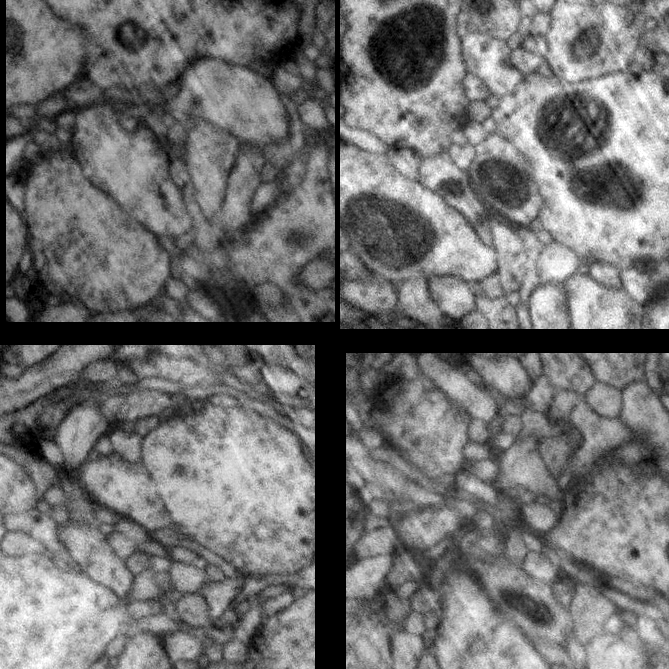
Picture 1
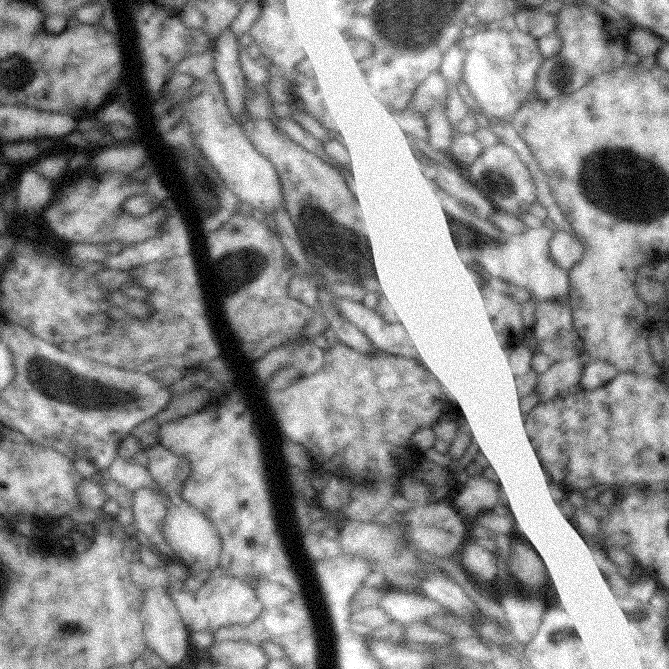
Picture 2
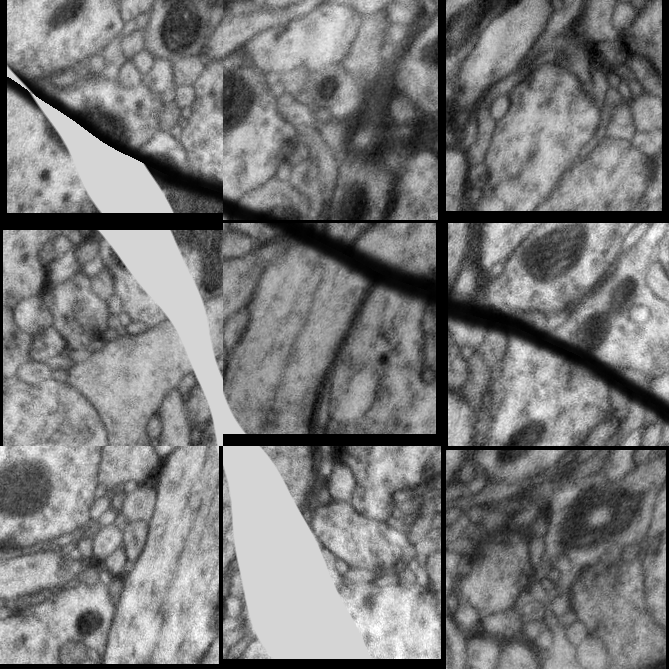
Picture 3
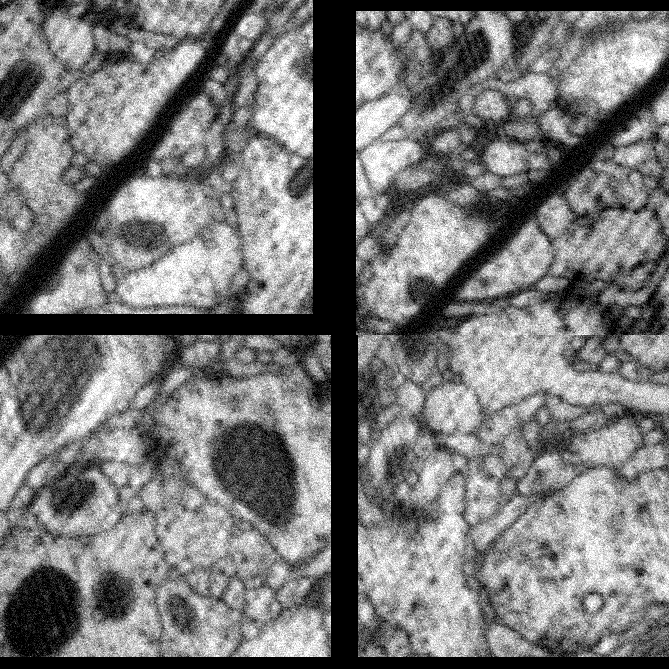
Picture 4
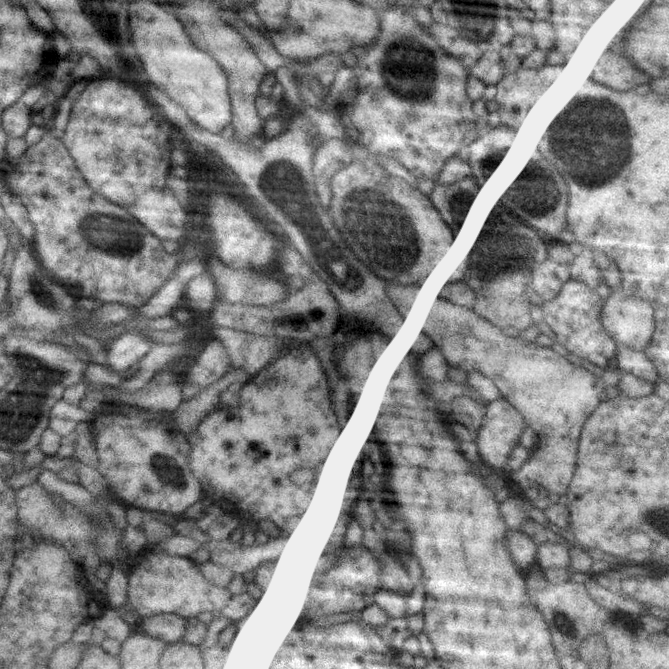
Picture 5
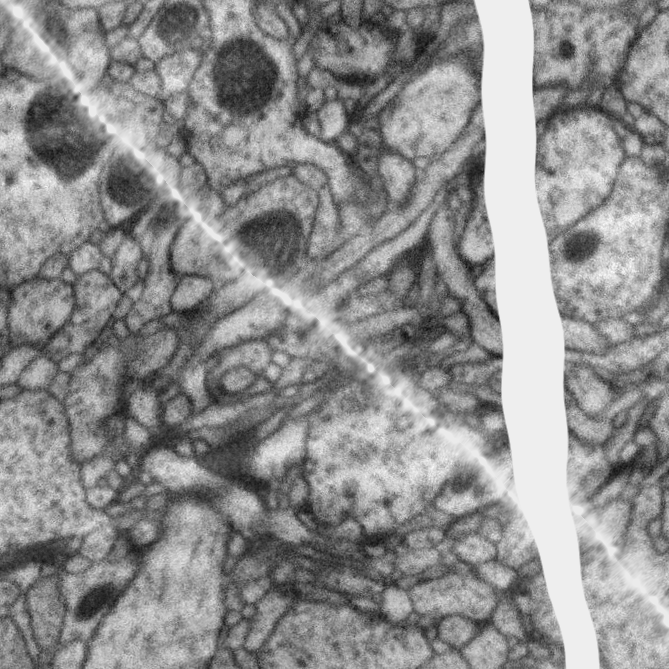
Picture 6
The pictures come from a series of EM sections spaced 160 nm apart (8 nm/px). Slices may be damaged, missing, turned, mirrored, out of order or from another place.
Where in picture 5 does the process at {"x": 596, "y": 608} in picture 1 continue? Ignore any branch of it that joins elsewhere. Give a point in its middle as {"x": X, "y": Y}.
{"x": 594, "y": 651}

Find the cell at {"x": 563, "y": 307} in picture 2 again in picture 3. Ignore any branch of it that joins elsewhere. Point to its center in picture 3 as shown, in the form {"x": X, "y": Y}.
{"x": 80, "y": 315}

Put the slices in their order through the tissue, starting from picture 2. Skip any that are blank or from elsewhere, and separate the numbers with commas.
2, 4, 1, 6, 5, 3

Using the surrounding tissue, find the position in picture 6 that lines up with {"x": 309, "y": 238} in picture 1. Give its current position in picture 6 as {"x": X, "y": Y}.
{"x": 346, "y": 263}

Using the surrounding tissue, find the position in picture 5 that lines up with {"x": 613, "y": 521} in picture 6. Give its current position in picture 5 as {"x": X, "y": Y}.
{"x": 70, "y": 506}

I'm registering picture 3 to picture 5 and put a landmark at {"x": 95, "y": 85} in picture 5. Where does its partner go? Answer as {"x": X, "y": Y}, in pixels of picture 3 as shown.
{"x": 571, "y": 77}

